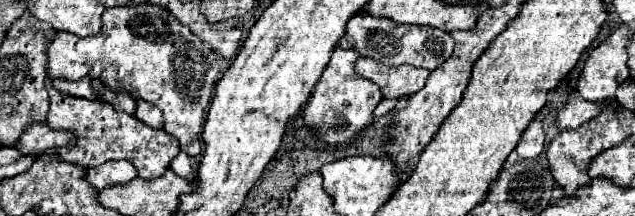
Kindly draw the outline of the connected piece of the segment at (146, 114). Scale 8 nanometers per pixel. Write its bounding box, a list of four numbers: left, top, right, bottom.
[135,101,163,127]

